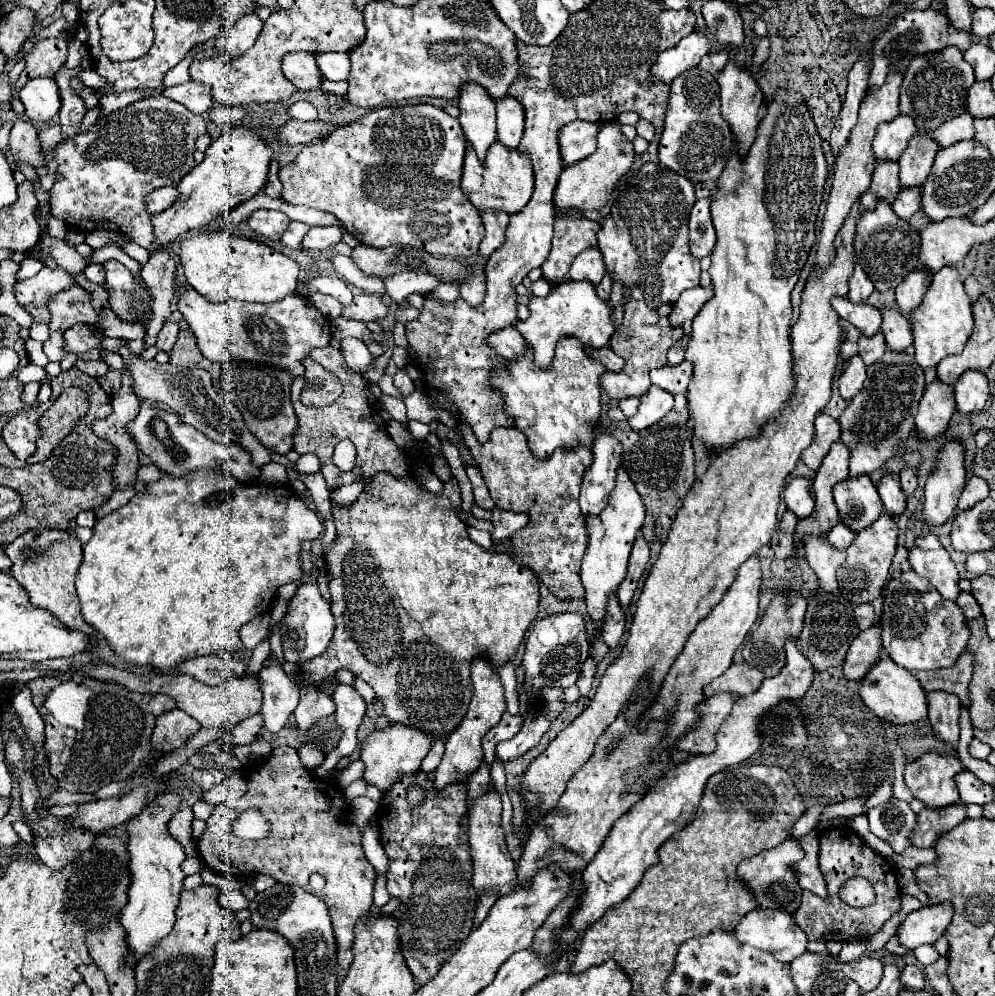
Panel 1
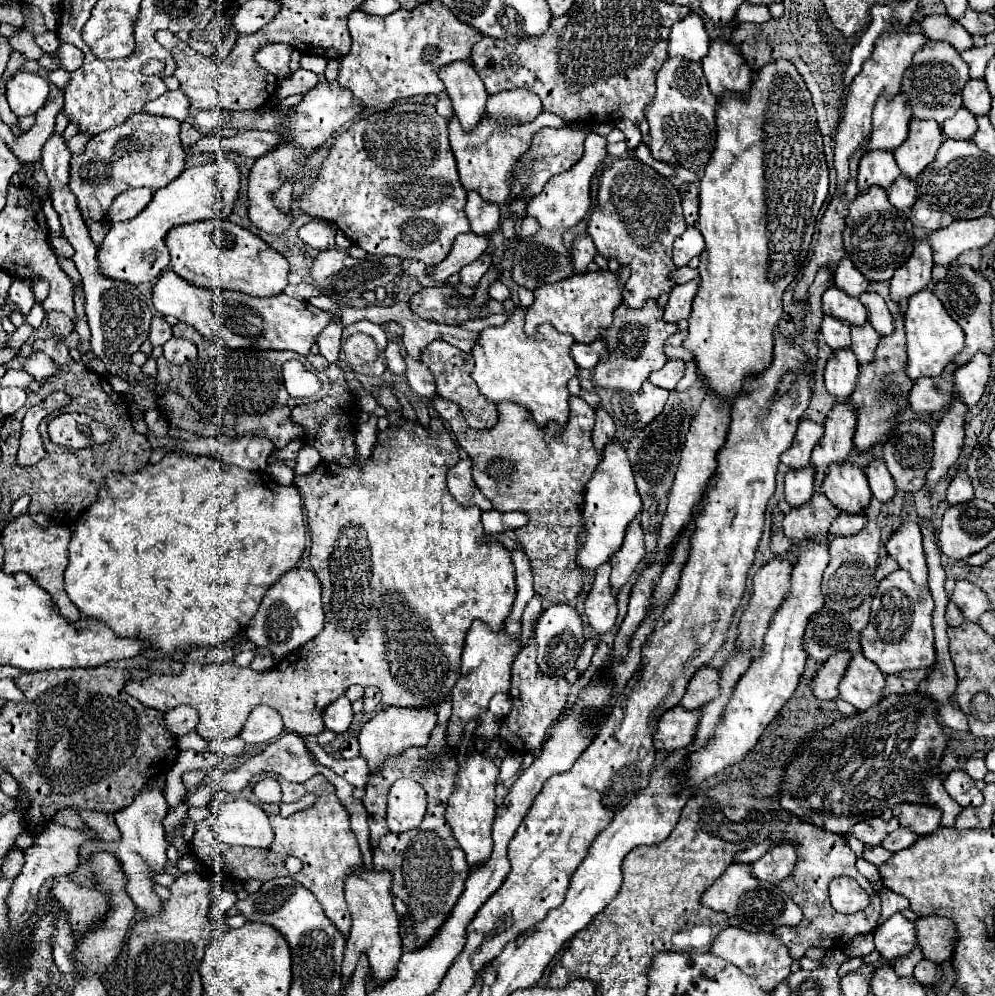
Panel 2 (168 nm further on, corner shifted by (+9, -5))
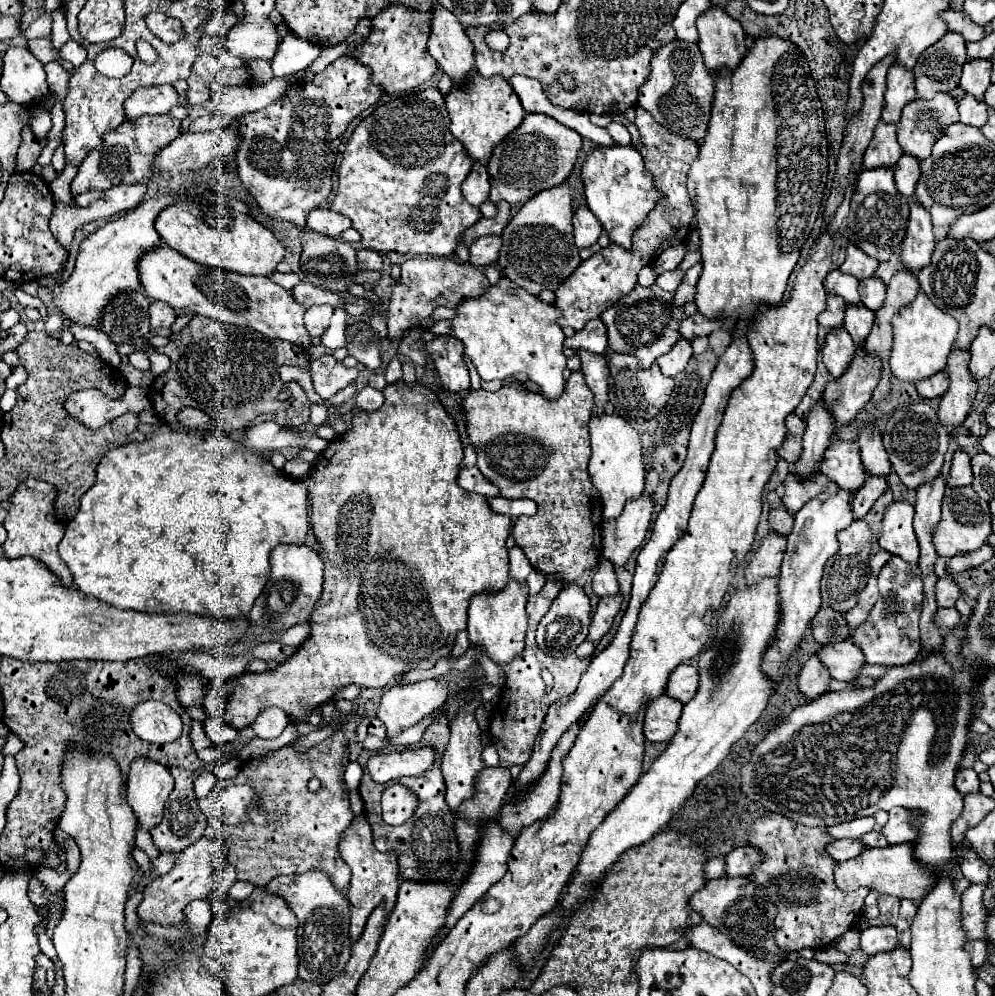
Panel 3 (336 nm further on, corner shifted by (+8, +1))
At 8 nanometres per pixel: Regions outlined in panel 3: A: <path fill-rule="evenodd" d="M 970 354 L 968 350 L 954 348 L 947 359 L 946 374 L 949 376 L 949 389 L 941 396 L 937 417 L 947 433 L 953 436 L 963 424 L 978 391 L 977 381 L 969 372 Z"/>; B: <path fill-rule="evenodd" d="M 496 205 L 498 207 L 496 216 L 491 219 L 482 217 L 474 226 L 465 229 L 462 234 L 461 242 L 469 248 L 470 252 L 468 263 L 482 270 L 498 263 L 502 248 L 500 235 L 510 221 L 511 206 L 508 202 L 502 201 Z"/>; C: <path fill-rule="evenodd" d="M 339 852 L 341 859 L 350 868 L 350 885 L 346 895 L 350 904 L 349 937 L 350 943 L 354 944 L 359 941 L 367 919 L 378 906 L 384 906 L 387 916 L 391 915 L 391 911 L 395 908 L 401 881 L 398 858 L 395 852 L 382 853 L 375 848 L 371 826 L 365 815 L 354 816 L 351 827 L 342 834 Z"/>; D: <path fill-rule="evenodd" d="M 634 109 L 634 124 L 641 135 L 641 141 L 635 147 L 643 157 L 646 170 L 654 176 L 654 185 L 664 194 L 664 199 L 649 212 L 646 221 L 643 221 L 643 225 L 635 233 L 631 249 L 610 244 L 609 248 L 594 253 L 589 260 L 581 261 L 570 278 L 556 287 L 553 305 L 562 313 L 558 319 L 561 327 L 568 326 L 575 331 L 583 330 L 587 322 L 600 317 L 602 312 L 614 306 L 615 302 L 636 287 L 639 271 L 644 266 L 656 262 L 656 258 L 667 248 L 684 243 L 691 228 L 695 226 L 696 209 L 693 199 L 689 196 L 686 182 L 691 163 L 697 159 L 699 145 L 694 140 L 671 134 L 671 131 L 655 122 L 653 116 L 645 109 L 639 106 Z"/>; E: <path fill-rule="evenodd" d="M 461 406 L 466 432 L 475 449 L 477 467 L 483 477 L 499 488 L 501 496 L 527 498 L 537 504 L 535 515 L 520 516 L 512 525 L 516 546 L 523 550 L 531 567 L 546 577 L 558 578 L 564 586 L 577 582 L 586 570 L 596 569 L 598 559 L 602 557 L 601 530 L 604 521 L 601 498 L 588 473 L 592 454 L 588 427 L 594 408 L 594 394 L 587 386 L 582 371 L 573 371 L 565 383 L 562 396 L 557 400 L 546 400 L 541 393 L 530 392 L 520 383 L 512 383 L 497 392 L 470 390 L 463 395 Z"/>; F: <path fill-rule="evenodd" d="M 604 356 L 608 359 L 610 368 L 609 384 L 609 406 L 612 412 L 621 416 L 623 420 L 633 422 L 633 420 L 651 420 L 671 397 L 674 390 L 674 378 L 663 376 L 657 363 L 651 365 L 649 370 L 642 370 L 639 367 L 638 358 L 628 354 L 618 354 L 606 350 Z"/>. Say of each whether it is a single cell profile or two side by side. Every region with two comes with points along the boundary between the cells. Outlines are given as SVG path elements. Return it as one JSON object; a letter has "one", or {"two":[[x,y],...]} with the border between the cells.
{"A":"one","B":{"two":[[499,236],[482,235],[473,241],[469,247]]},"C":"one","D":"one","E":"one","F":"one"}

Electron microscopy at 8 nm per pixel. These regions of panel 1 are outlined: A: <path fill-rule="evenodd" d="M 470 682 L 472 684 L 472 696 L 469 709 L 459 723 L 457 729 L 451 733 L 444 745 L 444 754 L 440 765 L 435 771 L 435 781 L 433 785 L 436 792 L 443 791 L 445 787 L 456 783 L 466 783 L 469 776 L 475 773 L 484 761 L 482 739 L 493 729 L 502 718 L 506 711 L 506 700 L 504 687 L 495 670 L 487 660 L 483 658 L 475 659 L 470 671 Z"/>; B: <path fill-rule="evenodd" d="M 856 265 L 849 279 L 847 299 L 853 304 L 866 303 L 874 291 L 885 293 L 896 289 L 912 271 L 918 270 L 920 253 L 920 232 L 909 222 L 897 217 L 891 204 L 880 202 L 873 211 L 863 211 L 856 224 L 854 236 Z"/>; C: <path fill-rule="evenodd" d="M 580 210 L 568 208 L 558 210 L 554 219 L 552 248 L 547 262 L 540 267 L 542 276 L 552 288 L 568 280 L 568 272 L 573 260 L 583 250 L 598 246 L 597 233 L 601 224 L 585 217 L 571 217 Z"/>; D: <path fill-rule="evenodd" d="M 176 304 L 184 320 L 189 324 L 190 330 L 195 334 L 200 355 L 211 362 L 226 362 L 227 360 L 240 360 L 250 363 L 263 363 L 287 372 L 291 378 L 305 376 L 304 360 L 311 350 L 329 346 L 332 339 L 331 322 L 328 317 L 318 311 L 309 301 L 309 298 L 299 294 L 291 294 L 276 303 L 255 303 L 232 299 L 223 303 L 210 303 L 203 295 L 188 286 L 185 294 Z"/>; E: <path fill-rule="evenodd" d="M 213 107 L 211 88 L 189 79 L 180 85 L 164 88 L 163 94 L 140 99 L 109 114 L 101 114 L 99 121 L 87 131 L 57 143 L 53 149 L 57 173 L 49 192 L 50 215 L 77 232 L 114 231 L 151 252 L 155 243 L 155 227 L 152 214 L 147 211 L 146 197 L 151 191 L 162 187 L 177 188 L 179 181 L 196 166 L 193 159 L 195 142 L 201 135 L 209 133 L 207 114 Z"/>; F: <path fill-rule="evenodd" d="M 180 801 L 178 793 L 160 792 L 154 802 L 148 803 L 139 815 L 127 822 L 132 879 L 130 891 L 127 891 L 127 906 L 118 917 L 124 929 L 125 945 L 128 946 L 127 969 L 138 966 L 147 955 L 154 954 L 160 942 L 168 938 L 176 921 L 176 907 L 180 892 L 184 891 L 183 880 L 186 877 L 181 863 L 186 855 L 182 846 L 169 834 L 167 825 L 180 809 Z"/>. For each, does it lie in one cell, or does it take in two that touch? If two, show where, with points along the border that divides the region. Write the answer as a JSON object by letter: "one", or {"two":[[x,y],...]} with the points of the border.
{"A":"one","B":{"two":[[856,262],[872,282],[874,289]]},"C":"one","D":"one","E":{"two":[[162,94],[172,100],[177,100],[191,111],[206,115]]},"F":"one"}

